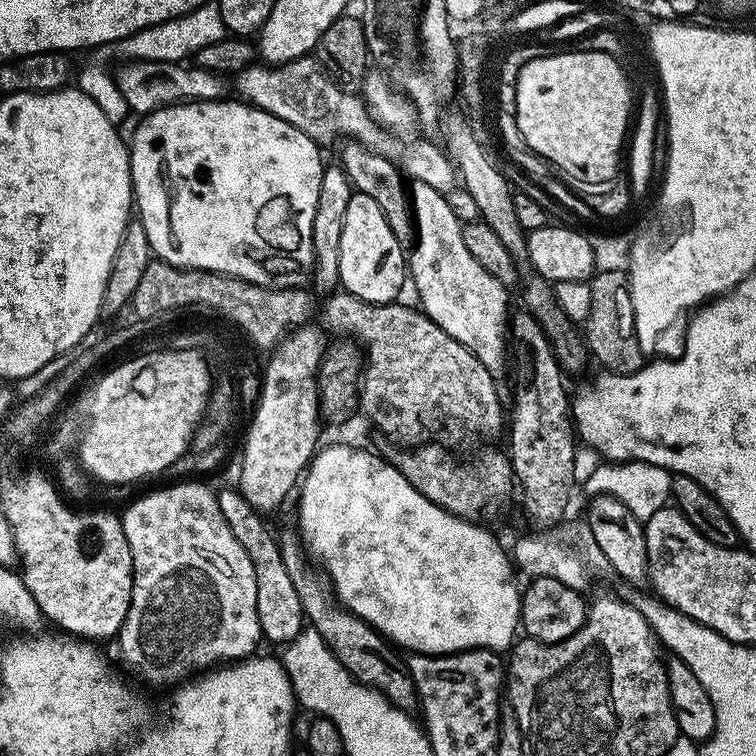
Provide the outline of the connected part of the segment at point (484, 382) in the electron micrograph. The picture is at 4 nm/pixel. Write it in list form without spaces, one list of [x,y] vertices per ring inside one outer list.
[[[336,290],[327,297],[328,302],[324,306],[324,324],[323,327],[329,333],[337,332],[337,337],[351,338],[357,344],[362,346],[362,351],[366,357],[364,371],[360,382],[360,406],[359,411],[364,412],[364,416],[381,432],[384,436],[389,436],[396,443],[396,446],[420,446],[425,443],[424,428],[428,432],[432,432],[435,428],[440,428],[444,424],[444,420],[452,420],[452,424],[456,428],[461,428],[464,432],[476,431],[480,436],[496,436],[500,431],[506,428],[506,408],[500,405],[500,392],[496,389],[497,377],[490,370],[486,370],[486,366],[482,366],[482,362],[478,362],[478,358],[468,349],[465,344],[458,342],[454,338],[450,338],[450,334],[446,334],[446,330],[442,330],[437,326],[431,318],[425,314],[419,307],[411,308],[408,304],[400,304],[401,302],[393,302],[390,304],[371,304],[362,298],[358,298],[354,294],[343,290]]]

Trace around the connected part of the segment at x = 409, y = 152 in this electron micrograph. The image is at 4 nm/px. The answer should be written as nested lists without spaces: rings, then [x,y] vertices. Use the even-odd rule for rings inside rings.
[[[309,54],[299,57],[297,60],[287,61],[285,64],[271,66],[256,62],[253,63],[252,67],[235,73],[234,80],[236,80],[237,90],[241,92],[239,95],[244,97],[247,103],[266,110],[286,122],[290,122],[295,128],[302,130],[302,134],[306,134],[321,146],[334,143],[339,136],[348,136],[344,138],[351,138],[355,143],[367,148],[373,148],[378,154],[385,156],[387,160],[395,162],[402,169],[403,175],[413,181],[421,180],[426,182],[426,186],[434,186],[434,190],[445,194],[457,187],[458,173],[447,151],[441,145],[439,148],[438,145],[431,144],[428,140],[412,140],[407,144],[404,141],[407,139],[389,132],[387,128],[381,128],[372,115],[369,114],[368,107],[364,105],[363,99],[357,93],[356,96],[352,93],[355,91],[345,90],[341,85],[337,84],[335,79],[324,71],[315,55]]]

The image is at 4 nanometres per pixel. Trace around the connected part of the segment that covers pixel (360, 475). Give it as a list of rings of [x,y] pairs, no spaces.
[[[332,444],[329,446],[329,448],[321,447],[319,451],[317,451],[316,455],[313,456],[311,464],[309,464],[306,469],[306,475],[303,477],[302,483],[299,485],[298,488],[298,496],[299,492],[300,525],[298,525],[298,531],[301,541],[306,549],[307,555],[311,557],[311,559],[315,561],[315,563],[319,565],[321,569],[323,569],[322,567],[324,567],[325,570],[328,571],[328,576],[330,579],[332,579],[332,584],[330,583],[330,588],[331,591],[334,593],[336,599],[339,600],[340,603],[343,604],[349,612],[353,612],[355,616],[365,620],[371,628],[376,629],[376,631],[379,632],[385,640],[391,642],[393,645],[395,645],[397,649],[405,648],[405,653],[419,654],[421,656],[449,656],[450,654],[454,654],[455,652],[465,652],[466,650],[470,650],[471,648],[488,648],[492,652],[504,654],[507,653],[509,649],[511,649],[514,641],[517,639],[518,636],[518,633],[516,633],[516,628],[518,632],[518,629],[521,627],[520,598],[522,592],[519,587],[516,589],[516,578],[518,579],[518,576],[517,573],[514,571],[513,565],[510,563],[509,553],[506,551],[506,548],[503,548],[503,546],[500,545],[499,542],[496,541],[495,538],[492,537],[486,529],[484,529],[487,527],[481,526],[479,523],[470,520],[463,520],[462,518],[458,518],[454,514],[450,514],[446,510],[442,510],[438,506],[434,506],[434,502],[430,502],[428,499],[425,498],[425,496],[423,496],[422,494],[418,494],[418,490],[414,490],[414,486],[410,486],[410,482],[406,482],[406,478],[404,477],[404,475],[402,475],[393,464],[385,459],[385,457],[383,460],[382,457],[375,456],[375,454],[372,452],[363,452],[362,449],[351,448],[351,446],[348,444]]]

